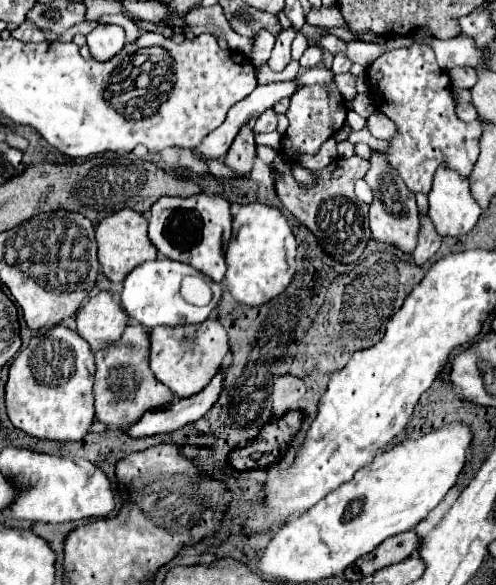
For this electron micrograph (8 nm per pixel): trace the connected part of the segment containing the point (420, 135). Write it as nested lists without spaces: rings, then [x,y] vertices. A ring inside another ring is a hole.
[[[414,43],[384,53],[370,63],[368,83],[376,109],[390,117],[398,127],[398,133],[390,139],[386,159],[400,173],[410,191],[428,193],[432,175],[442,163],[448,163],[448,167],[460,171],[464,177],[470,175],[480,153],[480,121],[464,123],[456,117],[454,101],[450,99],[450,77],[438,67],[428,45]]]

